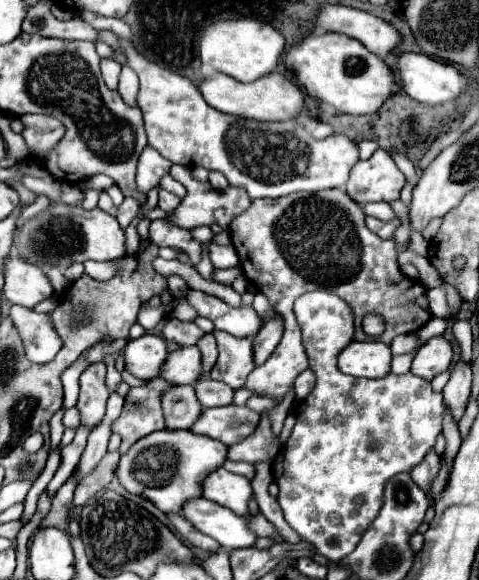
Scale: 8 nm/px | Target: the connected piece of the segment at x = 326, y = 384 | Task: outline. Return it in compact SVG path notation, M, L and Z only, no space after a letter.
M319 290L303 294L295 302L295 316L303 332L303 344L317 384L307 400L301 400L295 408L297 424L273 460L273 480L279 486L277 502L289 526L329 562L339 562L355 550L363 532L381 510L385 484L395 474L413 470L435 446L435 440L443 430L445 404L441 392L433 392L427 380L417 378L411 372L403 376L389 374L379 380L353 378L339 372L339 348L345 348L353 340L353 314L339 296Z

